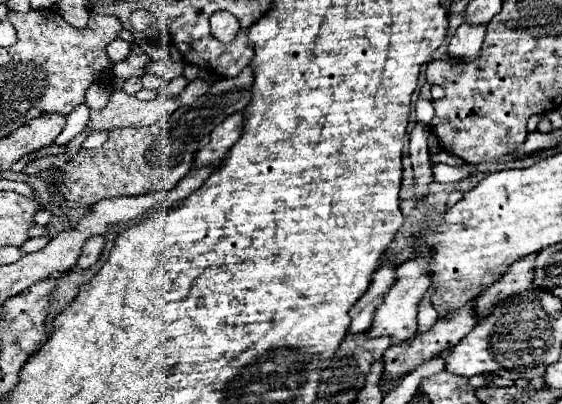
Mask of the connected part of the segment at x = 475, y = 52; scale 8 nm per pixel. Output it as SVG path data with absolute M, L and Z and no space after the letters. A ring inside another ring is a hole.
M462 24L462 26L456 30L456 34L452 36L452 40L450 40L448 56L450 56L454 62L458 62L458 64L474 60L476 56L480 56L484 32L486 32L486 26L470 28L468 24Z

